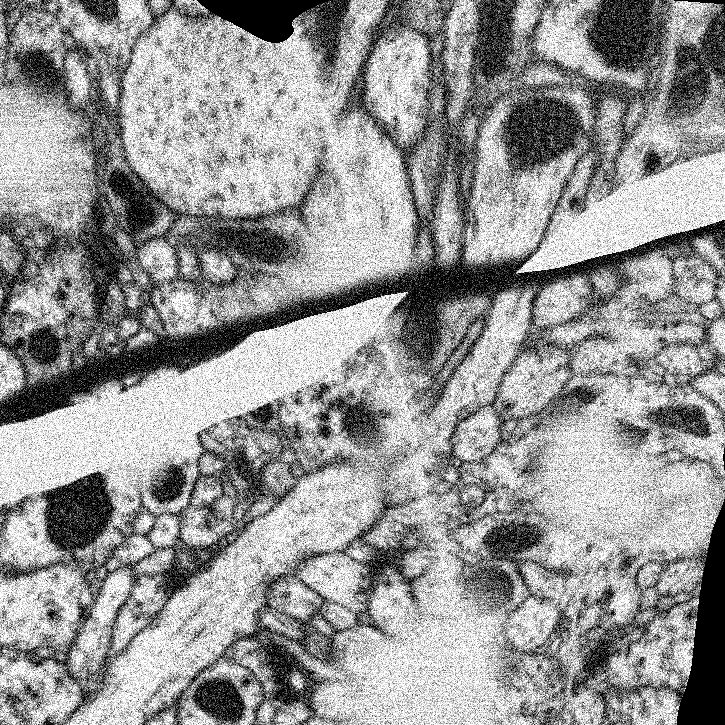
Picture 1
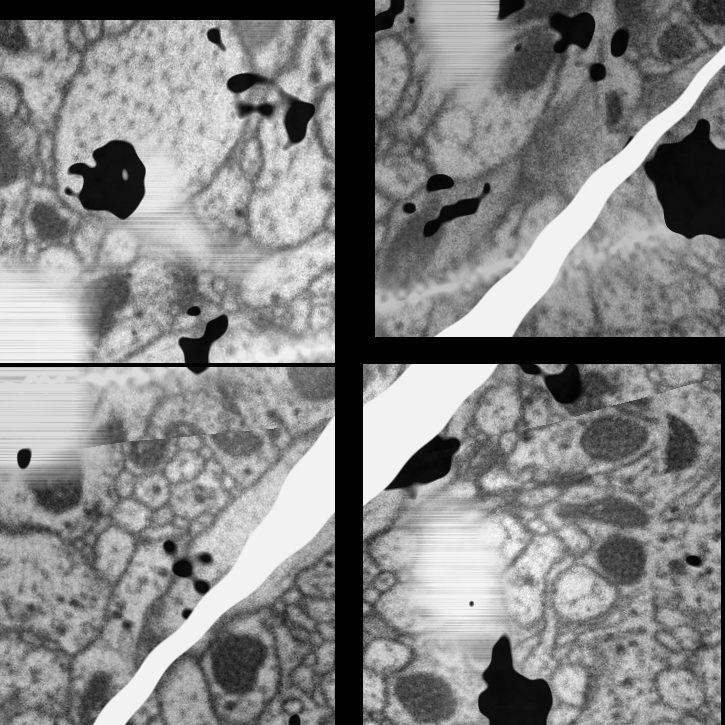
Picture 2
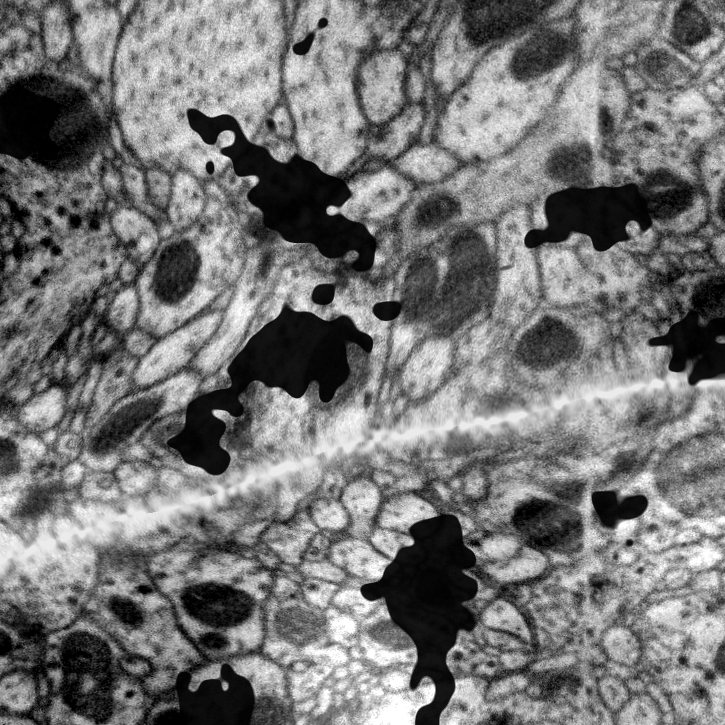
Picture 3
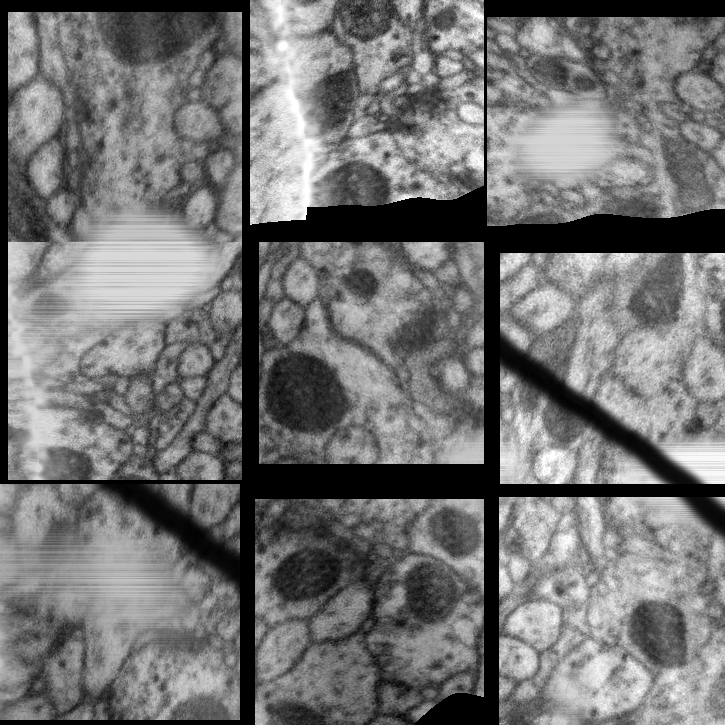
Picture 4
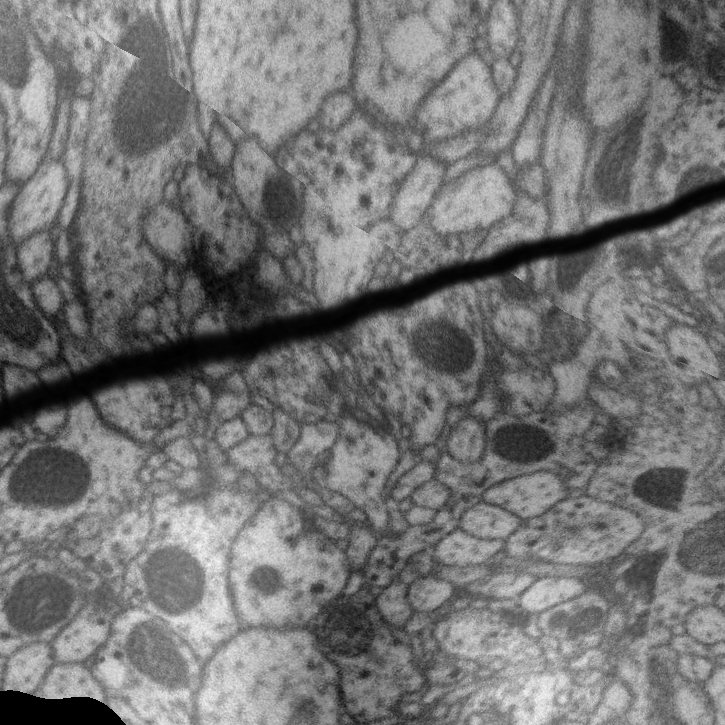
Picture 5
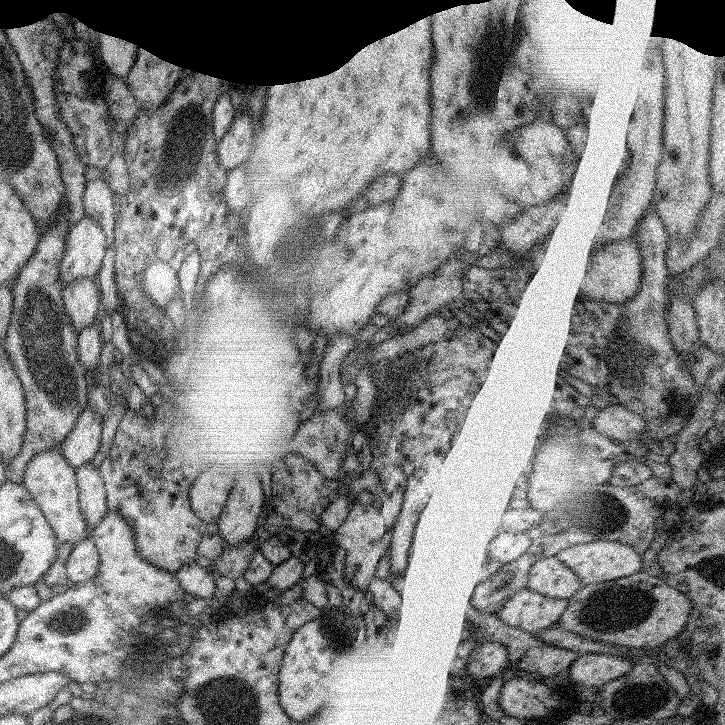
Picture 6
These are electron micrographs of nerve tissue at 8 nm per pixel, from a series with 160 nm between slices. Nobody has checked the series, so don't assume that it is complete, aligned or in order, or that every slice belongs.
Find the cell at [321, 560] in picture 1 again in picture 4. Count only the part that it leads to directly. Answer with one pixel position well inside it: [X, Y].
[195, 360]

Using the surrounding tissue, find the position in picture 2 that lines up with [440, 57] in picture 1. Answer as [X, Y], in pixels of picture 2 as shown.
[406, 52]

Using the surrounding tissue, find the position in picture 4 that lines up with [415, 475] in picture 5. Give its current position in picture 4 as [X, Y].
[185, 338]

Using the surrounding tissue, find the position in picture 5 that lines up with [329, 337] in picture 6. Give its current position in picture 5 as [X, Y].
[338, 281]

